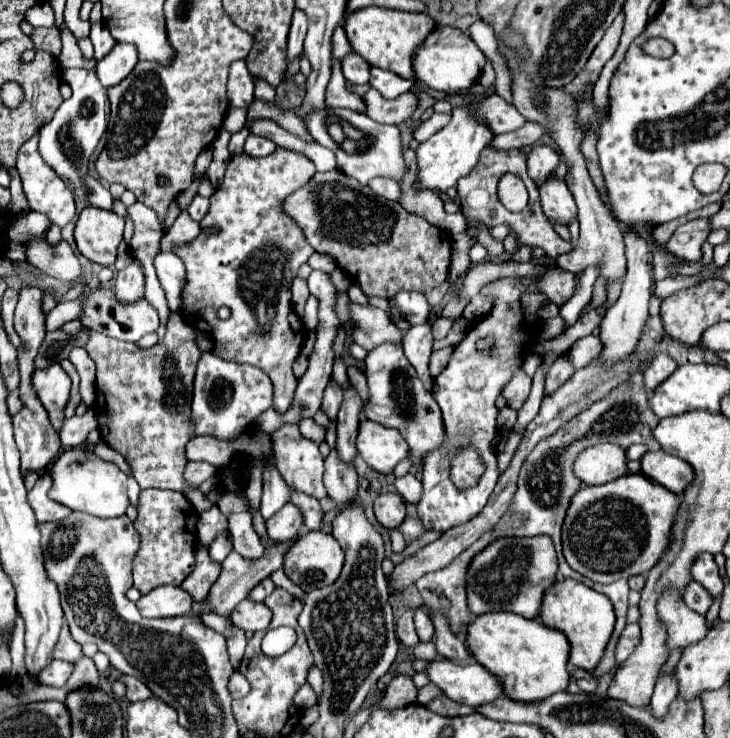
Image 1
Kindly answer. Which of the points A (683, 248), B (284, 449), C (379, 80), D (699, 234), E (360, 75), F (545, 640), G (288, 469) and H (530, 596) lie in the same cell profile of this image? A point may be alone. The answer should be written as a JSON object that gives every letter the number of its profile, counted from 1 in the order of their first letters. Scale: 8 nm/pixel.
{"A":1,"B":2,"C":3,"D":1,"E":4,"F":5,"G":2,"H":6}

